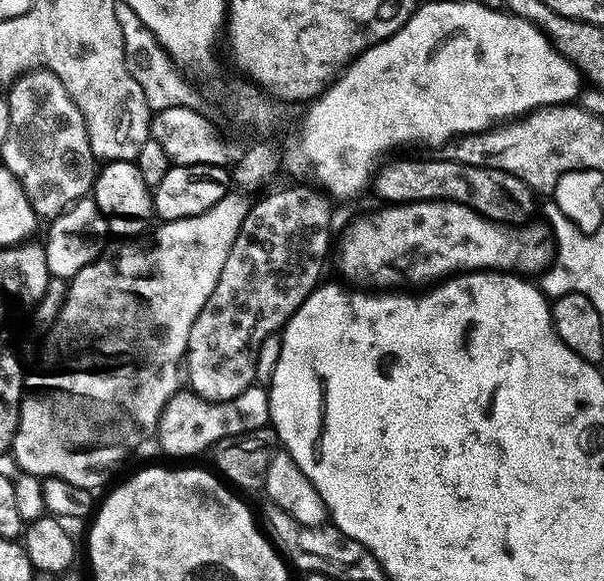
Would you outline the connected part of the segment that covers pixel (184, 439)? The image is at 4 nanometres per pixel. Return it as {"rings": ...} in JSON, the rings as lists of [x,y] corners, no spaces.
{"rings":[[[259,387],[246,389],[241,395],[237,395],[231,401],[206,401],[204,397],[199,397],[190,391],[180,391],[171,396],[165,403],[165,407],[159,416],[159,426],[157,428],[157,438],[159,445],[171,457],[195,457],[198,453],[210,450],[221,439],[229,435],[238,433],[248,433],[258,429],[268,428],[271,419],[271,408],[267,402],[268,394],[259,390]]]}

